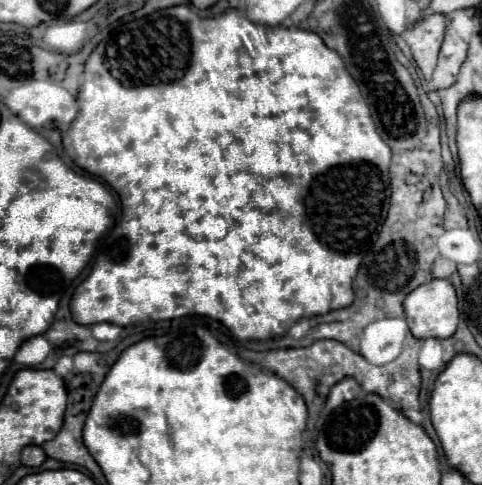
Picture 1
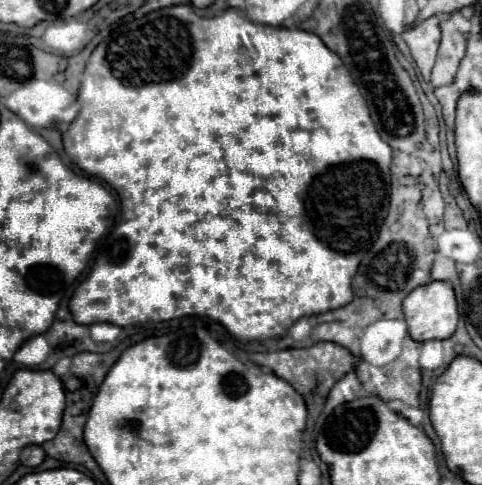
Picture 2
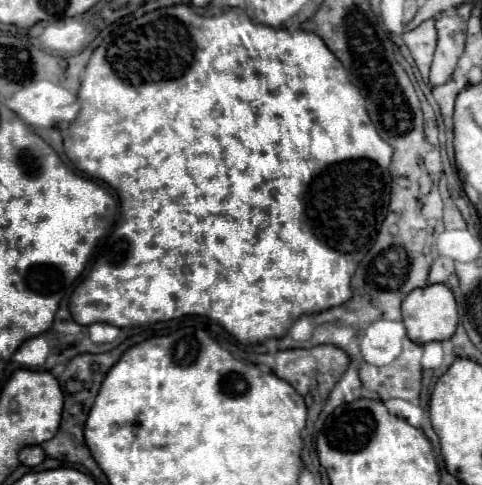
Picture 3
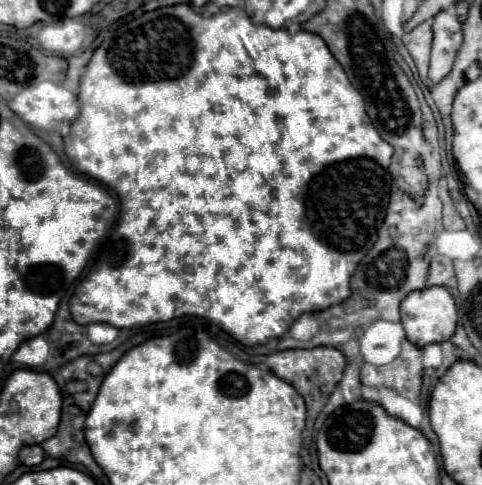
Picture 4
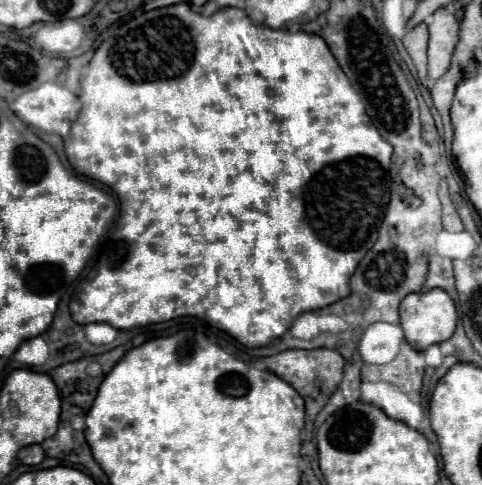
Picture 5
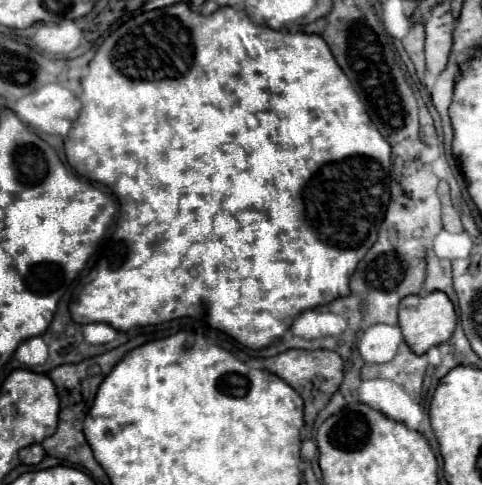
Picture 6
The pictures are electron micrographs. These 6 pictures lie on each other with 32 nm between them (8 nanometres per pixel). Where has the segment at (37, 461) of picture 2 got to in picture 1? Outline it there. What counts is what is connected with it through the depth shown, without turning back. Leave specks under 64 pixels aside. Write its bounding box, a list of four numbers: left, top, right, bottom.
[22,446,46,468]

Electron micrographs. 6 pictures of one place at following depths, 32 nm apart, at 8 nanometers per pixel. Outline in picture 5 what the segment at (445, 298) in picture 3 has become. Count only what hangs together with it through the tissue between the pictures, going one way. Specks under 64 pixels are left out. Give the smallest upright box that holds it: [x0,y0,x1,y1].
[400,288,458,352]

